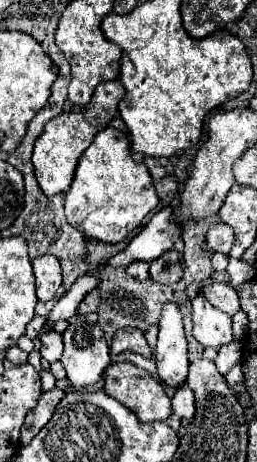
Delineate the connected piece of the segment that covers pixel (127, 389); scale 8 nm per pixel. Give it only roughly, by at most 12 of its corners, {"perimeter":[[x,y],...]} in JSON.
{"perimeter":[[131,363],[105,369],[103,391],[139,421],[171,417],[163,385]]}

